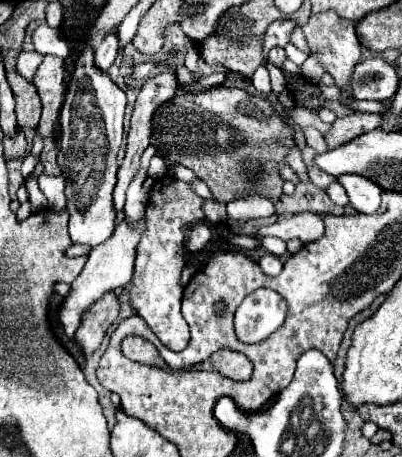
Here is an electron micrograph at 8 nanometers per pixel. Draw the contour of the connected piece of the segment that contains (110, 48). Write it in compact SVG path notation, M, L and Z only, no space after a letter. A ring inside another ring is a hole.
M109 33L109 35L105 35L103 43L95 51L95 65L101 71L107 71L113 65L115 57L117 57L117 35Z

